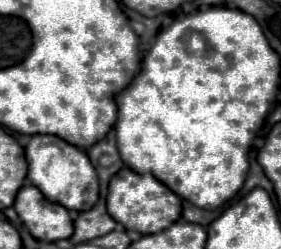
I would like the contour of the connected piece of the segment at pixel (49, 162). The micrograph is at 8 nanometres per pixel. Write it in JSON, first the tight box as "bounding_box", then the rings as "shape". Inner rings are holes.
{"bounding_box":[26,136,98,212],"shape":[[[32,136],[26,146],[26,160],[28,160],[28,180],[42,190],[44,196],[50,196],[50,200],[58,200],[68,210],[82,212],[82,200],[84,210],[92,208],[98,200],[98,174],[88,160],[86,152],[80,148],[74,148],[72,144],[66,144],[66,140],[58,136]]]}

